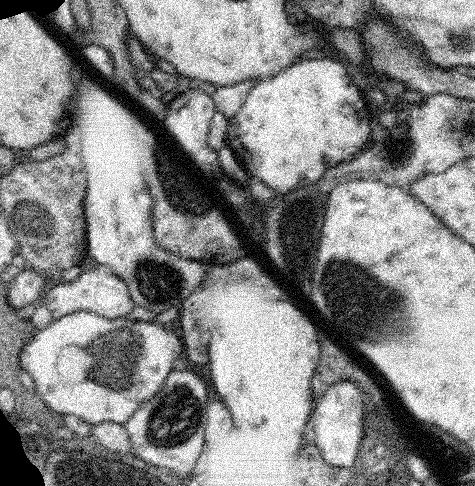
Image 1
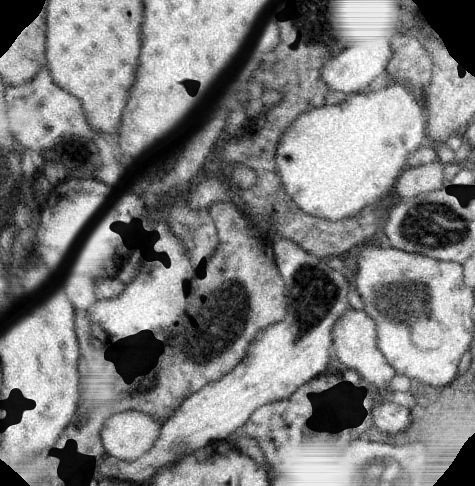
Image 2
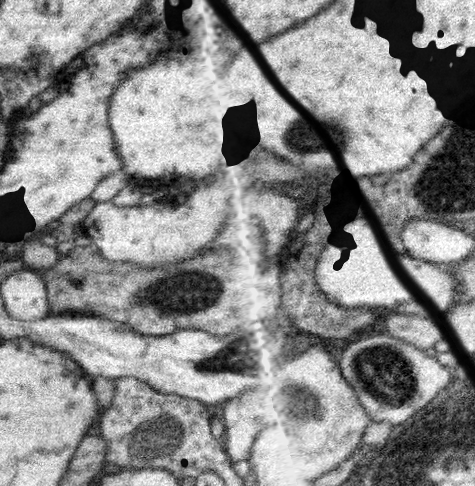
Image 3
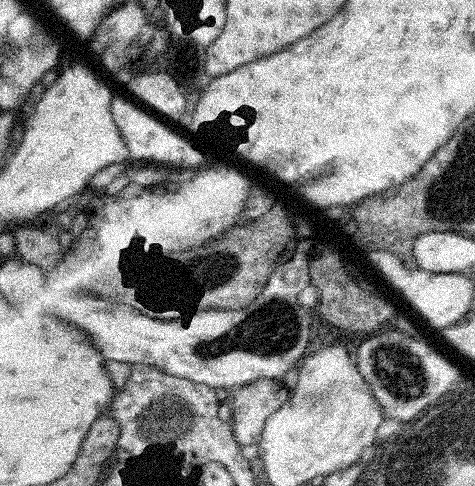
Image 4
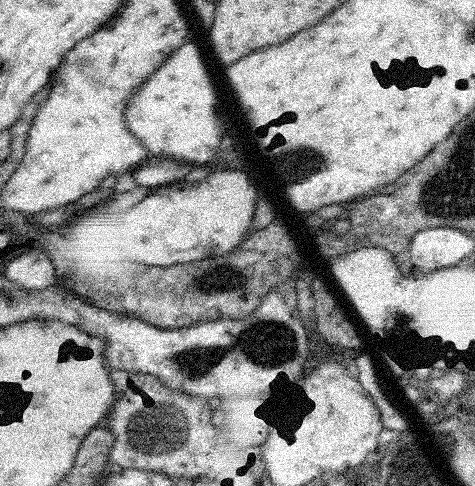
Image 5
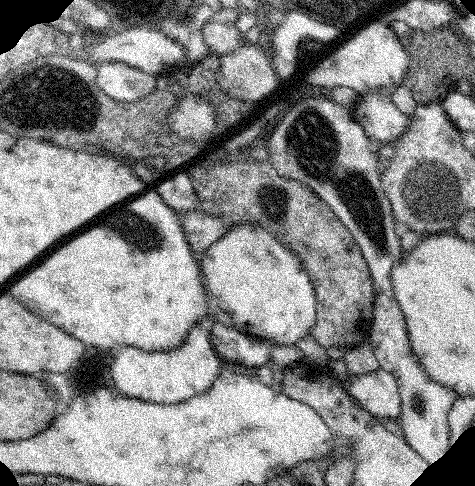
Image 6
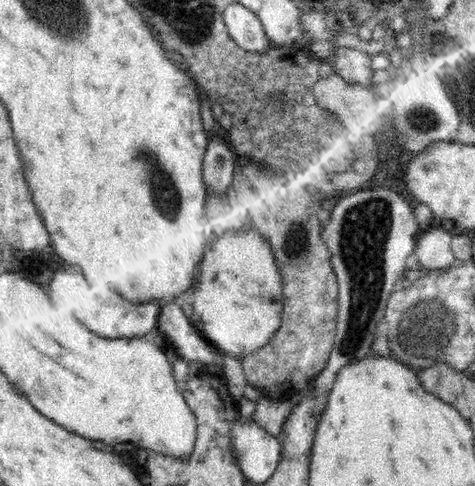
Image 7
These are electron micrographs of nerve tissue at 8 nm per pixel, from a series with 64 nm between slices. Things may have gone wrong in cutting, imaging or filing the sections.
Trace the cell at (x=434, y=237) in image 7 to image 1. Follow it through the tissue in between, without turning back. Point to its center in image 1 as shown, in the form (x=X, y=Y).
(x=106, y=295)

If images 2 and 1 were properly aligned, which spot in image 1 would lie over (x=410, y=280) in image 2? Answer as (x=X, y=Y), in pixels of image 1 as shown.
(x=130, y=373)

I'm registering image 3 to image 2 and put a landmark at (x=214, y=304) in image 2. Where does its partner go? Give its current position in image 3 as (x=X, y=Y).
(x=184, y=279)

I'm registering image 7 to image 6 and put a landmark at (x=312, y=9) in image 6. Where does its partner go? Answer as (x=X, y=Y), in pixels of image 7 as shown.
(x=448, y=83)

